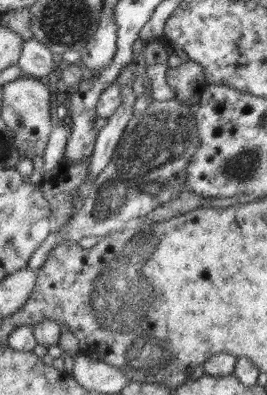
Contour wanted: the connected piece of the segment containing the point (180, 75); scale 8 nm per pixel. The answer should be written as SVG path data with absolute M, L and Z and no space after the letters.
M191 59L182 61L177 67L169 67L166 71L167 84L175 90L173 99L178 100L186 107L195 107L199 104L203 89L206 87L204 68Z

